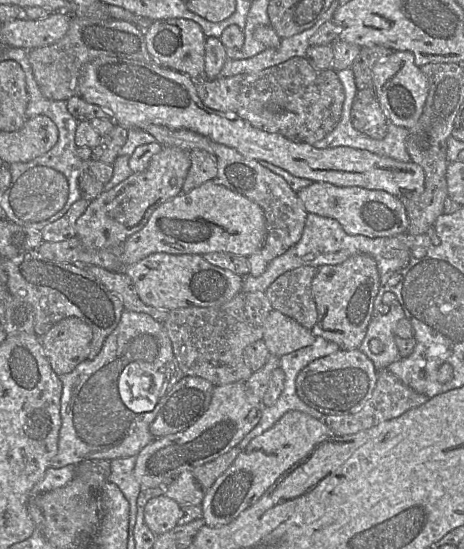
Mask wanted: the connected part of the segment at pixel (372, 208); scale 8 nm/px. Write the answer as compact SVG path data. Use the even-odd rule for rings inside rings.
M313 182L296 192L307 213L333 218L349 235L370 238L391 237L407 233L408 217L402 201L384 190L359 186L336 186L328 182Z

